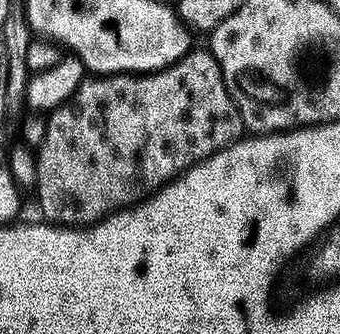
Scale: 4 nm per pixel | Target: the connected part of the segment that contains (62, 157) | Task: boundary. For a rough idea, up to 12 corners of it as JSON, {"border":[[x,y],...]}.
{"border":[[211,49],[92,76],[35,197],[87,228],[241,141]]}

